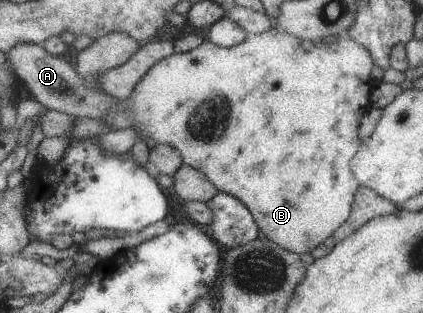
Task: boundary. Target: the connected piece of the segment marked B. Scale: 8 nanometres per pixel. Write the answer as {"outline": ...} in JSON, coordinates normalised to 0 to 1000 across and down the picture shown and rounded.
{"outline":[[[652,83],[615,109],[593,109],[582,134],[570,144],[534,153],[513,144],[504,128],[489,125],[480,144],[456,163],[414,169],[381,192],[329,265],[322,294],[303,319],[272,310],[241,313],[239,371],[251,367],[251,351],[272,345],[288,323],[303,323],[322,345],[317,390],[322,406],[350,438],[359,457],[400,460],[428,479],[437,524],[454,527],[482,546],[499,578],[508,581],[525,613],[572,636],[598,671],[624,751],[674,796],[716,815],[738,808],[790,754],[801,732],[827,703],[837,677],[837,655],[856,581],[842,562],[839,508],[853,482],[853,387],[879,345],[877,291],[889,256],[882,249],[884,173],[877,160],[844,131],[830,109],[801,121],[794,134],[761,137],[759,131],[723,128],[683,105],[671,86]]]}

